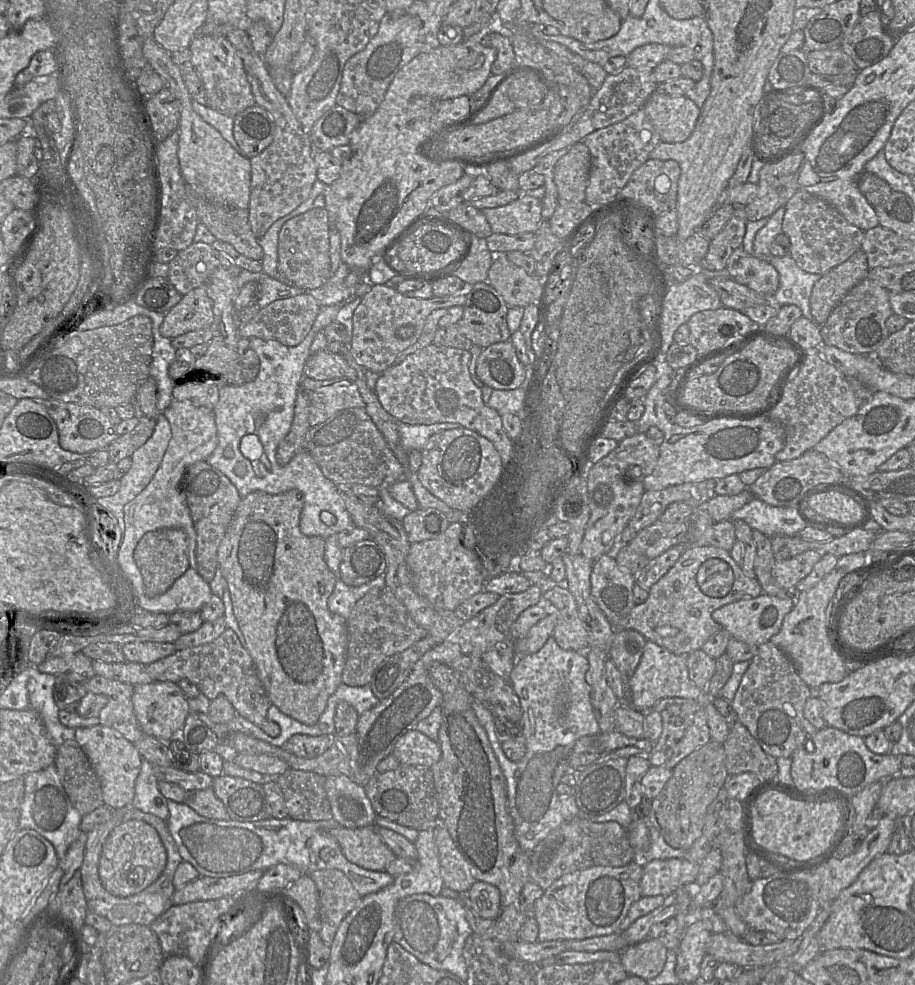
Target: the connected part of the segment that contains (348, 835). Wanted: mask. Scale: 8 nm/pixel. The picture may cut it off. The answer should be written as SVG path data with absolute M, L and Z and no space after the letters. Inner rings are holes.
M377 826L362 828L332 828L329 833L337 840L344 857L351 863L371 871L383 872L396 858L377 832Z

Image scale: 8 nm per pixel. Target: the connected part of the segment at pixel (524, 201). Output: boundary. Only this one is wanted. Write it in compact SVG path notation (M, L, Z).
M523 193L504 206L486 208L481 211L490 230L496 234L535 233L542 222L541 200Z

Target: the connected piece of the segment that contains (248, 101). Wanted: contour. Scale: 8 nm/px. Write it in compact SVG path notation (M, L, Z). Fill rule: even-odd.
M196 35L189 46L192 65L204 84L207 105L214 110L235 117L248 107L256 105L243 61L225 36Z

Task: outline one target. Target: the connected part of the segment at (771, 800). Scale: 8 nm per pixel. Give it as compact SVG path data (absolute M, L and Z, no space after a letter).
M776 790L758 796L751 809L754 843L772 855L797 863L808 861L827 850L841 824L841 809L837 801L799 801Z

